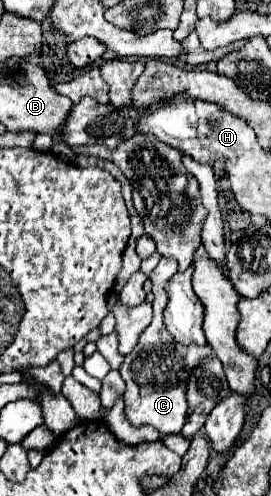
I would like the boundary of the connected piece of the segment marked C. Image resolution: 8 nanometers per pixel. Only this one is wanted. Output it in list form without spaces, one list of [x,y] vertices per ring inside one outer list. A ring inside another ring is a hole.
[[[161,259],[159,265],[153,269],[149,279],[153,281],[153,321],[151,325],[141,333],[139,343],[135,349],[125,357],[119,373],[123,381],[127,383],[123,401],[125,401],[125,415],[131,425],[153,425],[163,437],[171,433],[179,433],[185,415],[187,415],[187,399],[185,399],[185,387],[191,367],[197,367],[205,357],[213,355],[211,347],[195,347],[195,345],[181,345],[177,343],[163,325],[163,309],[167,307],[167,291],[165,285],[171,279],[171,275],[177,273],[177,261],[175,259]],[[173,369],[173,383],[165,383],[167,373]]]

